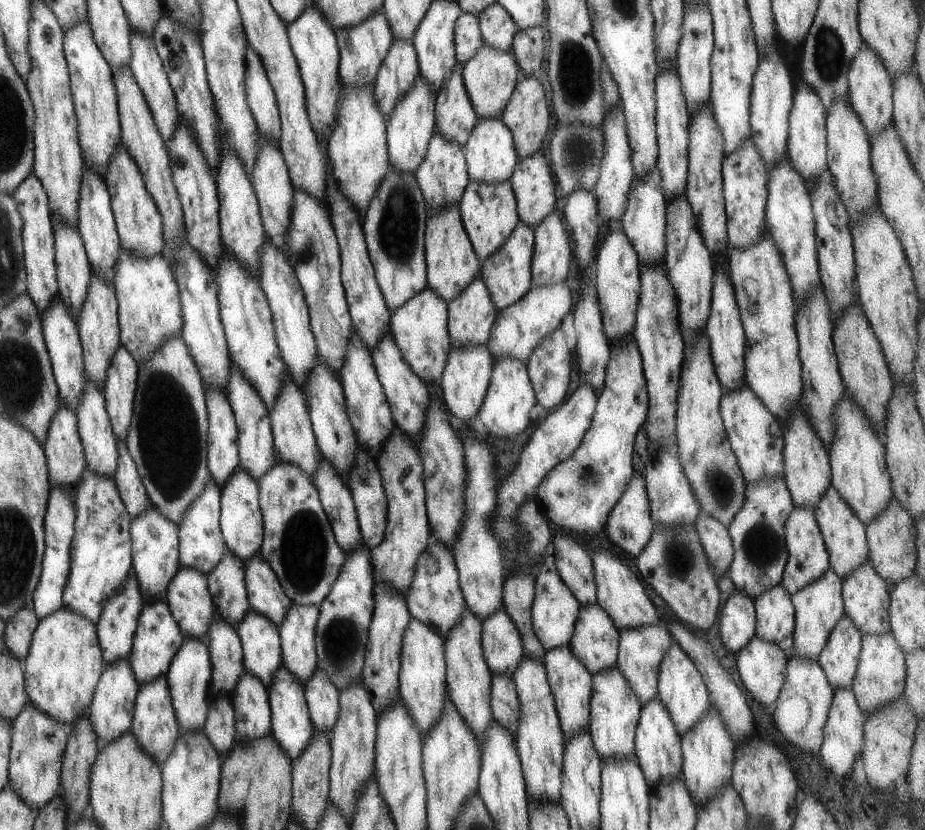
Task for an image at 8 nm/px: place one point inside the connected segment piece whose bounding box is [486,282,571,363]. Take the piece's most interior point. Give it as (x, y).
(517, 329)

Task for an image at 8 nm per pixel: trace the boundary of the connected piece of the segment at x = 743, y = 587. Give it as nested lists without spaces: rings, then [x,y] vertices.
[[[781,476],[769,480],[763,478],[755,484],[745,483],[743,504],[739,512],[731,518],[728,526],[732,546],[732,559],[729,563],[729,578],[741,594],[755,600],[761,592],[781,584],[783,569],[787,560],[783,524],[792,509],[792,502],[785,479]]]

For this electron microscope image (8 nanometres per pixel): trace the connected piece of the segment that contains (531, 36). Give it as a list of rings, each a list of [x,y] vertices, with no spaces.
[[[540,26],[516,29],[510,53],[524,76],[531,76],[539,70],[545,52],[547,50],[543,48],[543,29]]]

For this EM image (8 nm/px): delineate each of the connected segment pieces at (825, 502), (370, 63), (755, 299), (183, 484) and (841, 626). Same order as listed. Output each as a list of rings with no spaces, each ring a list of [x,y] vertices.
[[[829,484],[819,498],[819,504],[814,508],[815,524],[819,528],[820,535],[823,537],[823,544],[828,554],[829,568],[835,572],[837,578],[845,578],[849,572],[859,568],[861,564],[868,562],[868,548],[866,542],[865,526],[851,508],[847,508],[847,503],[837,492],[832,484]]]
[[[379,9],[373,16],[365,18],[363,22],[347,28],[339,28],[335,31],[336,45],[339,53],[338,77],[345,86],[355,88],[356,86],[367,86],[373,84],[375,75],[378,73],[379,65],[389,50],[393,39],[387,18]]]
[[[767,232],[749,248],[729,248],[729,280],[739,310],[745,338],[743,379],[749,390],[782,423],[802,392],[801,365],[795,334],[795,311],[789,276],[779,250]]]
[[[180,336],[169,337],[151,358],[137,365],[133,414],[124,441],[148,500],[175,526],[210,476],[205,458],[207,429],[204,388],[195,361]]]
[[[843,613],[835,628],[829,632],[817,662],[827,678],[827,684],[835,688],[851,688],[857,659],[861,648],[859,630],[851,624],[851,618]]]

